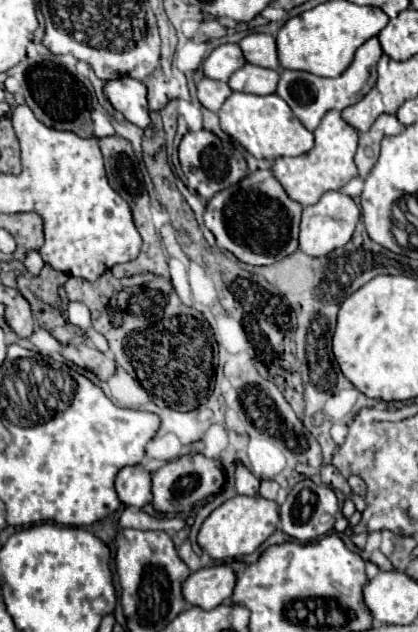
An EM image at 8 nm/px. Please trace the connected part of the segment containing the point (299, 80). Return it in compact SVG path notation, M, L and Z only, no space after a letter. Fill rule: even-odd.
M372 37L356 51L356 57L354 57L352 65L336 79L318 77L318 75L312 75L312 73L306 73L306 71L284 69L280 73L276 95L282 97L288 103L292 113L302 121L302 125L308 131L314 131L328 111L332 111L332 109L342 111L348 105L354 105L356 101L360 101L372 89L372 85L376 85L376 65L378 65L380 57L382 57L380 43L378 43L376 37Z

